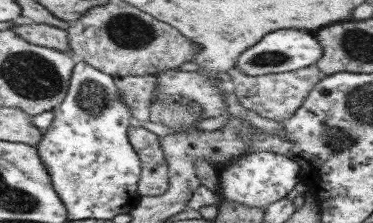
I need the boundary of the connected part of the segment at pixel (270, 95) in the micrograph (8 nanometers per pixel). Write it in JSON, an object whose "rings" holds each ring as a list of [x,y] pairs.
{"rings":[[[308,65],[306,68],[296,69],[294,72],[274,73],[262,76],[246,76],[232,67],[227,73],[230,75],[232,91],[236,94],[236,99],[244,108],[256,112],[256,114],[273,119],[282,123],[282,120],[294,114],[294,110],[302,104],[306,94],[310,92],[312,86],[325,76],[315,67]]]}

